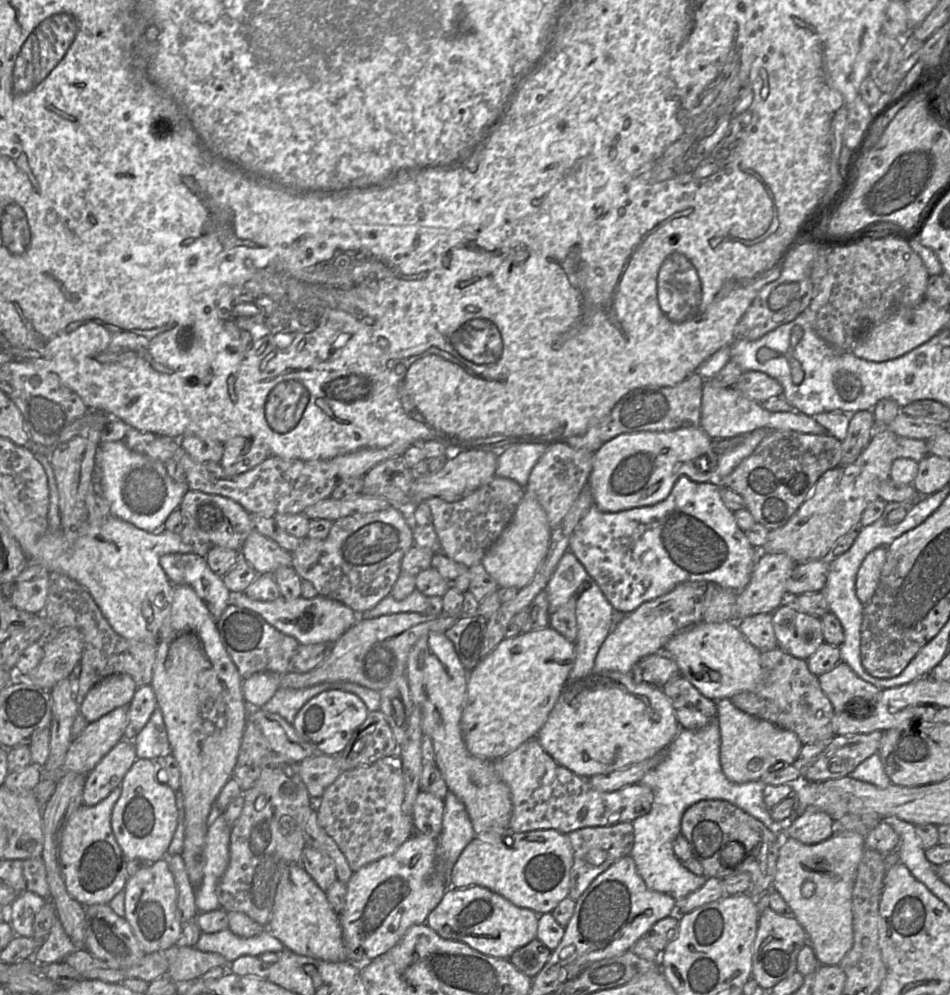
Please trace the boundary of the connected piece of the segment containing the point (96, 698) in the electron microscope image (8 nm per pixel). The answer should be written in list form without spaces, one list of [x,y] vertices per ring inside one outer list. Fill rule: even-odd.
[[[114,674],[95,686],[86,694],[79,706],[79,714],[88,722],[94,722],[114,709],[127,706],[137,686],[127,674]]]

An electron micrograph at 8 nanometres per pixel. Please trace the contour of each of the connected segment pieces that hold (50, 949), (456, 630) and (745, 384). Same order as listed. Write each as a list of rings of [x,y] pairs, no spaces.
[[[58,917],[50,933],[40,943],[32,959],[39,964],[61,963],[71,953],[78,950],[66,934]]]
[[[478,614],[465,616],[459,618],[444,632],[452,641],[462,665],[468,672],[482,659],[480,650],[486,631],[486,622],[487,619]]]
[[[756,371],[743,372],[733,388],[759,404],[783,394],[782,386],[774,378]]]

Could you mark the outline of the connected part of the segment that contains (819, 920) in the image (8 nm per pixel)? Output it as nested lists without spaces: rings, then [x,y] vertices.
[[[852,831],[836,832],[827,840],[813,845],[790,837],[781,841],[771,891],[778,892],[789,905],[792,915],[805,930],[820,965],[838,965],[853,946],[852,892],[864,851],[865,837]]]

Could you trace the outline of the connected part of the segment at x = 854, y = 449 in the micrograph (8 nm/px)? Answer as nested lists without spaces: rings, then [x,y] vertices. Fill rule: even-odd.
[[[862,410],[850,417],[847,435],[841,442],[841,461],[839,466],[852,463],[869,444],[875,432],[874,414]]]

